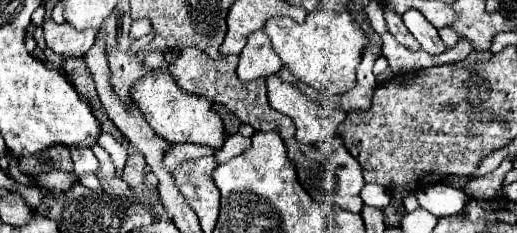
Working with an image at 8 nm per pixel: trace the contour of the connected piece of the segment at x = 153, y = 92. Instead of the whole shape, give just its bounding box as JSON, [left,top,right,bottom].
[131,70,225,148]

